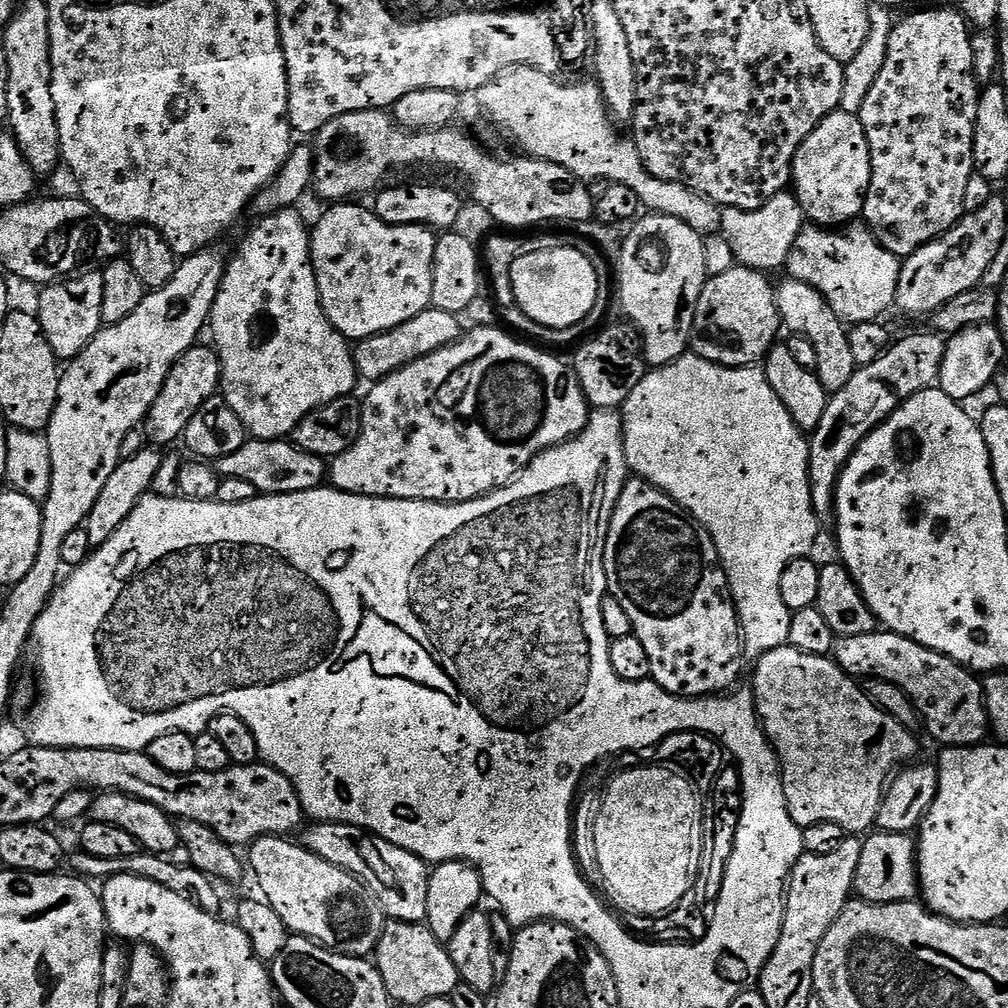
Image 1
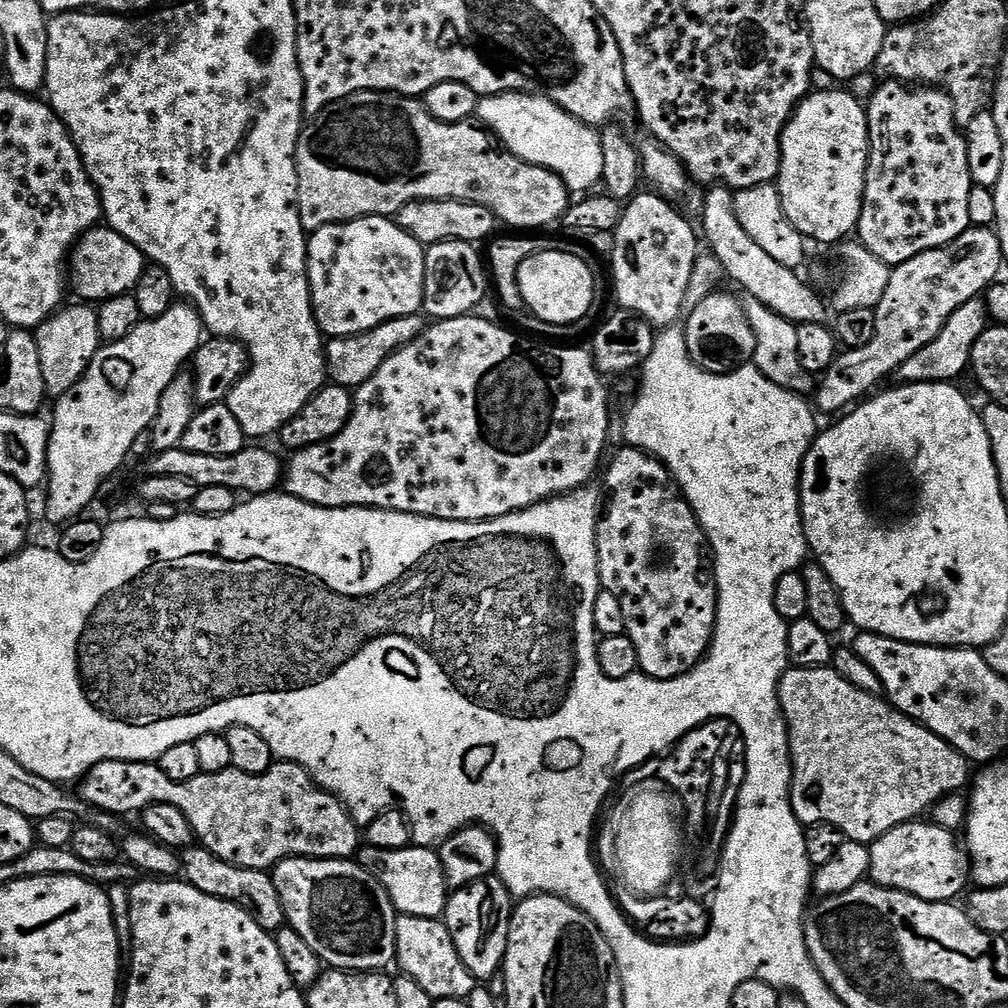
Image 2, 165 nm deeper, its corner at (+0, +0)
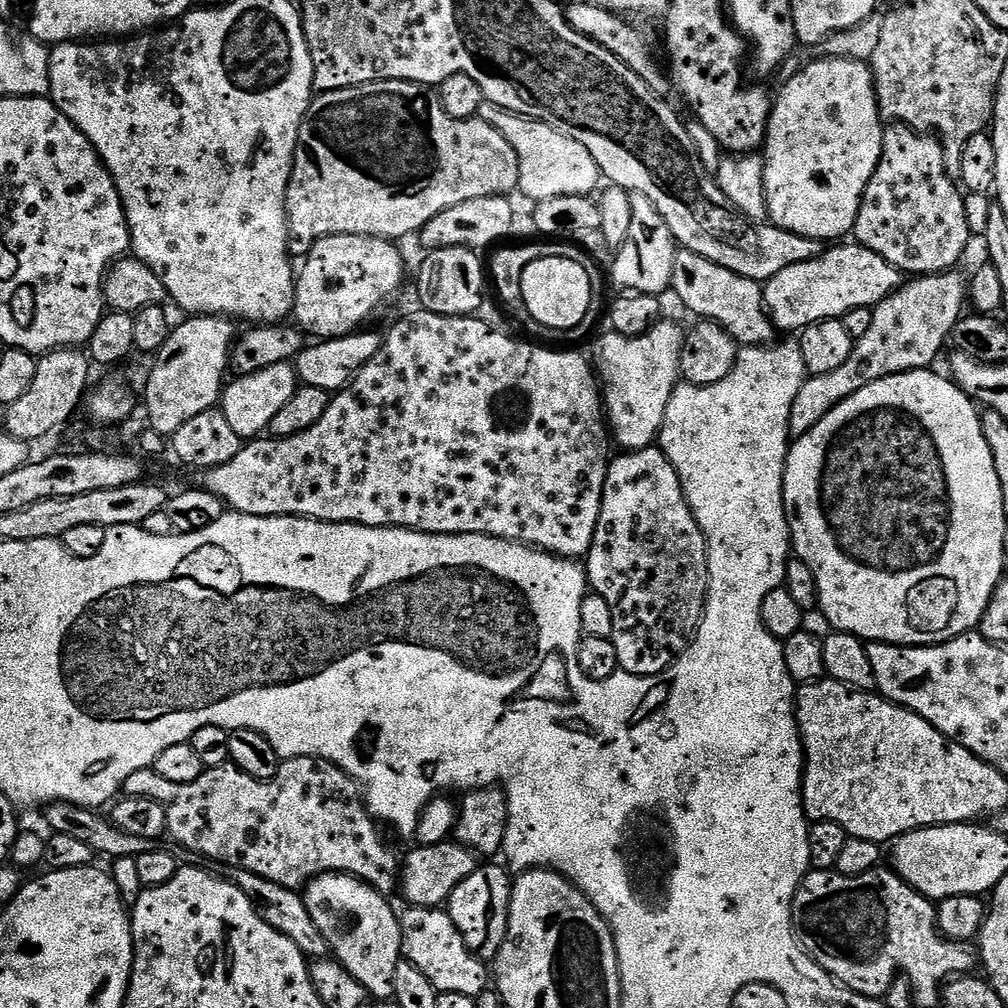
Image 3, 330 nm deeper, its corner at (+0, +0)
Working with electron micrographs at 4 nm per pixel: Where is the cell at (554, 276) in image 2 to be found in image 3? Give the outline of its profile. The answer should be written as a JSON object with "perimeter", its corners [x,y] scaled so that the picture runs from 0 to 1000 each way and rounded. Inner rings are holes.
{"perimeter":[[[561,254],[534,256],[534,260],[526,260],[516,281],[519,309],[524,309],[538,324],[549,325],[552,329],[573,324],[587,306],[587,274],[583,268],[580,263]]]}

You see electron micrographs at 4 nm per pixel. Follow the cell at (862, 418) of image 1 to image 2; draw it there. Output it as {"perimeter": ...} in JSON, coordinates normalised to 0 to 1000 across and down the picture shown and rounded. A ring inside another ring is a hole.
{"perimeter":[[[969,296],[950,304],[950,308],[942,312],[931,335],[915,343],[915,347],[911,347],[907,355],[899,355],[899,359],[895,359],[895,363],[887,371],[888,376],[893,381],[942,381],[951,378],[951,373],[961,368],[966,339],[970,339],[970,335],[981,321],[980,304],[975,297]]]}

